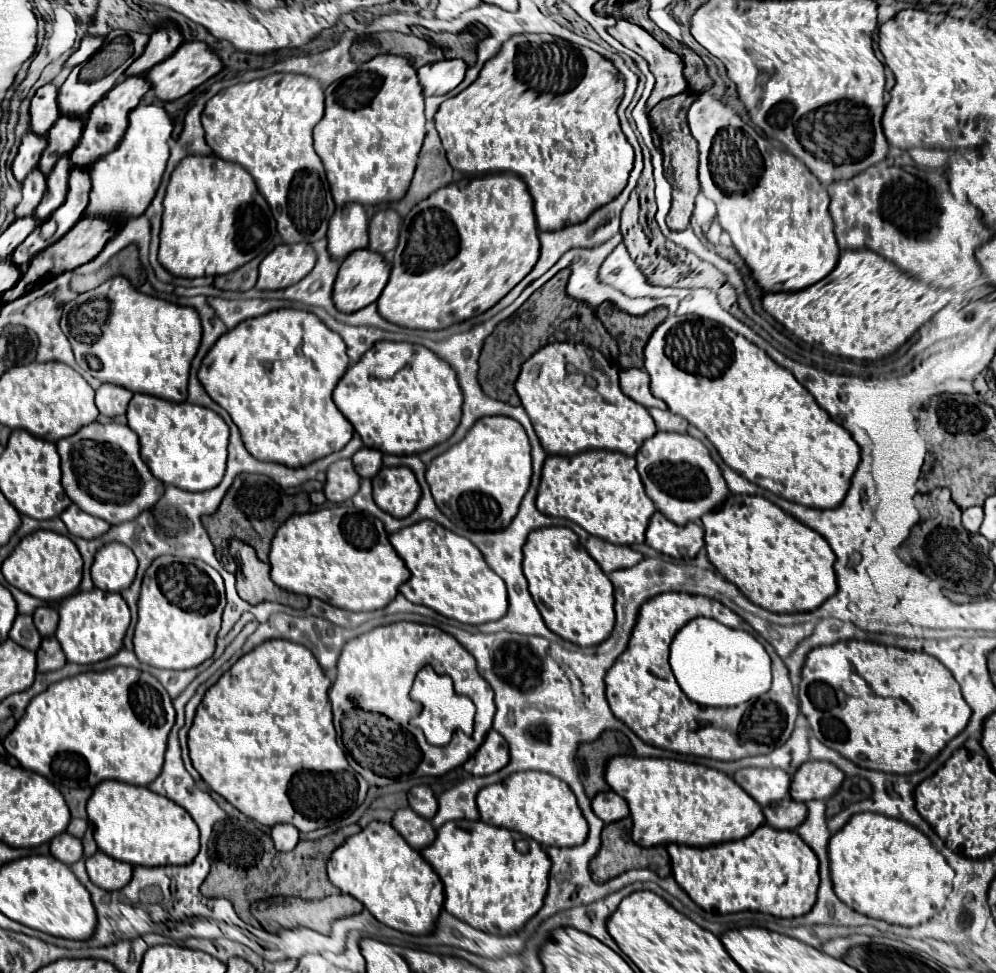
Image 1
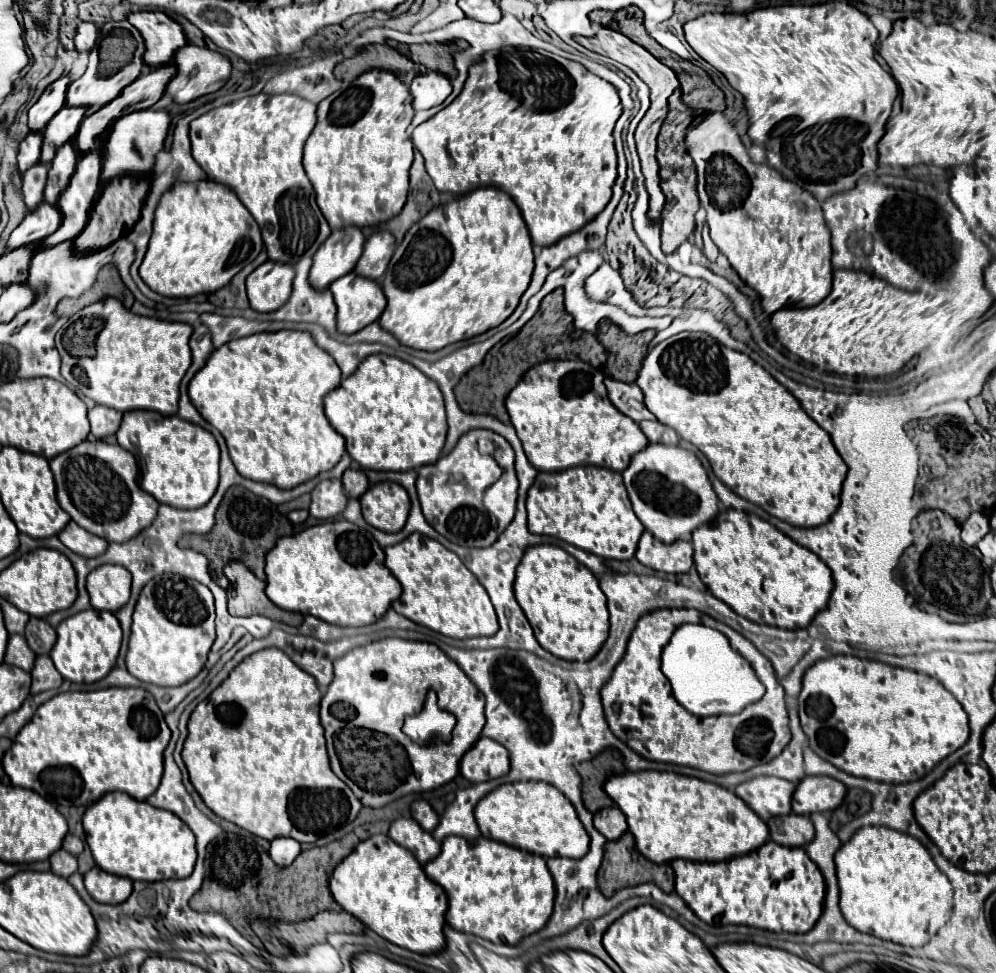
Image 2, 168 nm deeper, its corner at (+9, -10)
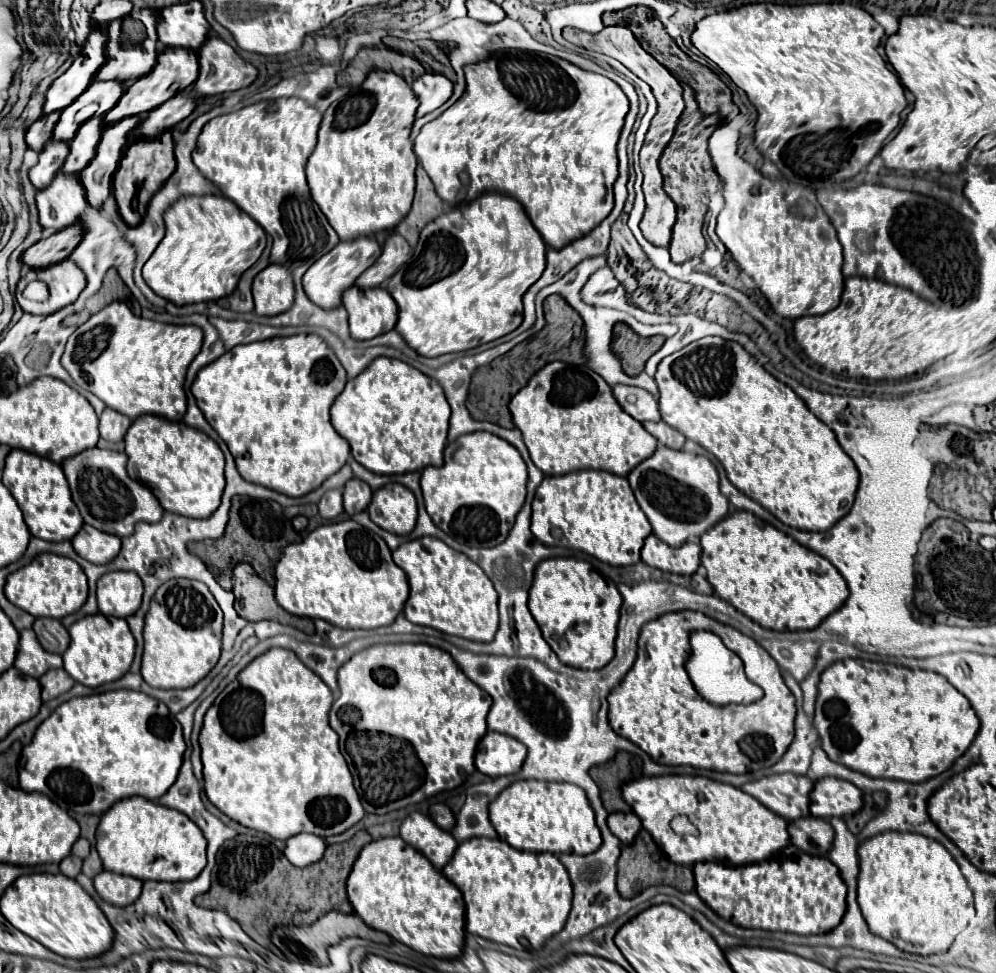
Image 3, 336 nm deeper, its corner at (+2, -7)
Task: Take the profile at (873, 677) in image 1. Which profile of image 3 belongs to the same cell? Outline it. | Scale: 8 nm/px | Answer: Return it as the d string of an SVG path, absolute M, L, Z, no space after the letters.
M843 659L823 671L813 725L831 761L869 777L909 783L947 771L979 731L969 701L943 675L863 659Z

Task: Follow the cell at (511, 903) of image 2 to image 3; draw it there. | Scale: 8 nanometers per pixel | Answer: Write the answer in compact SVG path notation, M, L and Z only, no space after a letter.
M475 837L471 841L459 843L453 859L445 865L443 875L463 893L463 899L467 905L467 913L465 913L467 931L515 949L539 951L547 939L551 939L563 929L571 911L573 887L569 881L569 873L561 865L559 857L551 853L519 851L501 839Z

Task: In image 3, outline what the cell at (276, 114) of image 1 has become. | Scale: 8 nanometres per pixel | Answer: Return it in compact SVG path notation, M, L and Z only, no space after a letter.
M297 97L261 101L211 119L199 135L193 163L205 179L215 183L253 220L269 217L269 211L285 211L283 197L277 195L297 195L299 209L305 199L303 209L307 211L313 201L305 179L305 163L315 149L319 123L321 113Z

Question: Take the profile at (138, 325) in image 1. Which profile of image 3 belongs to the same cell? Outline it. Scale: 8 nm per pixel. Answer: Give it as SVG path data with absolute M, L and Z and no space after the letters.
M111 303L95 313L87 323L77 327L67 341L61 365L71 379L81 387L97 395L109 409L123 413L131 419L141 415L157 415L169 421L181 421L187 409L187 397L183 391L185 373L191 361L199 355L203 345L203 331L195 325L165 325L151 319L143 319L131 313L125 303Z

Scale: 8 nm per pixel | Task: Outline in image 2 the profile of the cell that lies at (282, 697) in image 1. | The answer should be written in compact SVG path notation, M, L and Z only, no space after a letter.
M268 648L244 658L208 700L196 706L188 720L182 760L204 804L216 816L266 840L288 836L298 842L316 842L324 834L350 824L362 804L328 764L318 712L320 700L322 694L312 676L300 670L282 650Z

